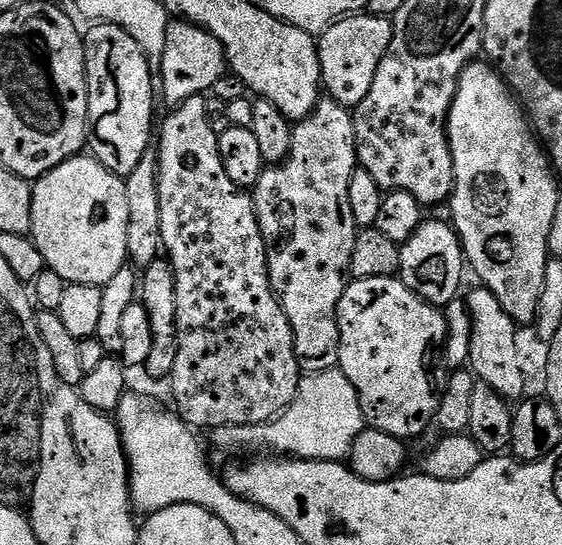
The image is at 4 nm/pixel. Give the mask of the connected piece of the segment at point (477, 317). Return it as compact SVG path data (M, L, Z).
M478 289L471 292L467 306L473 322L468 366L480 382L491 385L491 389L498 391L507 401L520 400L525 394L525 381L519 369L518 350L515 349L518 324L505 312L503 305L499 305L499 297L490 291Z

